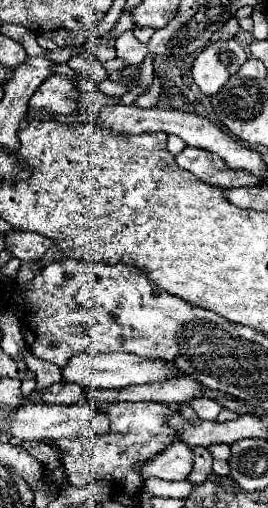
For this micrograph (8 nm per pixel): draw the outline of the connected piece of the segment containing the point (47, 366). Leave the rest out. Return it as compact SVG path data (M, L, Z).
M21 349L19 355L21 355L23 361L27 363L27 367L35 373L35 379L37 379L37 389L35 389L35 393L31 395L29 401L41 401L41 399L39 399L39 391L45 389L45 387L49 387L51 383L61 381L61 369L57 367L57 365L53 365L53 363L47 363L47 361L43 361L43 359L37 359L29 349Z

